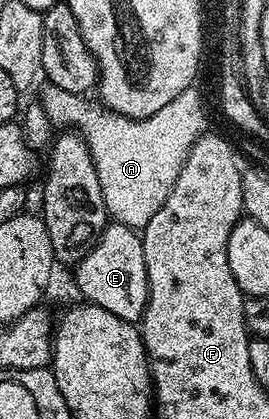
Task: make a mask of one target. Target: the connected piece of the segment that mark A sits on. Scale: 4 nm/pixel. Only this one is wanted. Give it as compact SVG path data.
M49 83L43 86L37 90L43 115L55 125L55 130L77 131L92 155L109 220L135 231L145 229L148 219L164 207L164 199L168 199L192 147L207 132L206 109L197 88L185 89L168 107L160 107L156 115L137 121L114 113L101 103L93 105L81 93L63 91Z

